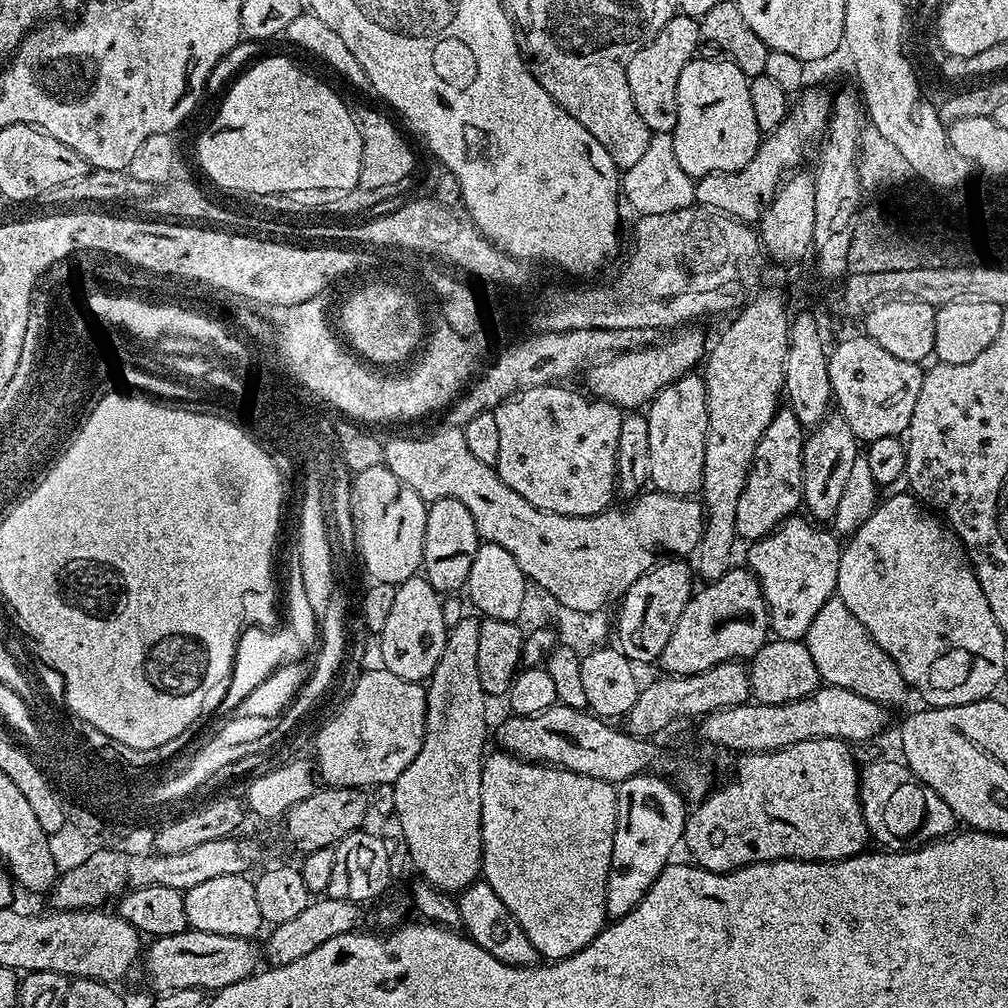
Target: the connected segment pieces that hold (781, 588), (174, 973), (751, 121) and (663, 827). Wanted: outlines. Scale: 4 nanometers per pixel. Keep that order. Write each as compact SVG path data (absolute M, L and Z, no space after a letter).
M797 514L769 538L753 541L746 558L747 567L757 577L769 609L799 608L799 621L806 623L829 588L840 582L842 546L833 531L826 531L807 517Z
M185 930L173 936L158 936L143 949L144 972L156 990L202 988L219 990L257 971L258 956L253 941L247 936L227 936Z
M698 54L688 64L688 71L680 79L678 94L678 114L671 124L674 138L674 154L678 158L678 166L694 182L707 181L709 178L726 176L744 168L754 158L760 148L762 125L758 112L754 110L754 94L752 93L752 76L742 66L718 54L704 56Z
M651 773L637 774L625 777L619 781L619 788L614 794L614 817L610 834L609 855L606 860L605 872L607 874L604 900L612 900L616 908L624 916L644 897L650 885L660 876L660 872L669 863L668 857L672 848L681 841L684 833L684 825L687 821L687 809L682 806L664 780Z

